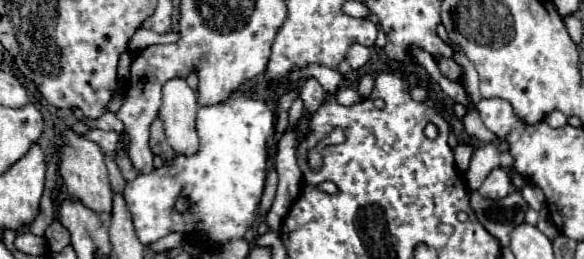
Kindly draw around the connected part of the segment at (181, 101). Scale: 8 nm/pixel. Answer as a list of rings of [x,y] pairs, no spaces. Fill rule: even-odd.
[[[174,78],[166,82],[162,88],[162,106],[160,118],[157,121],[188,150],[189,154],[196,154],[198,150],[198,136],[194,128],[198,104],[194,90],[182,78]]]

